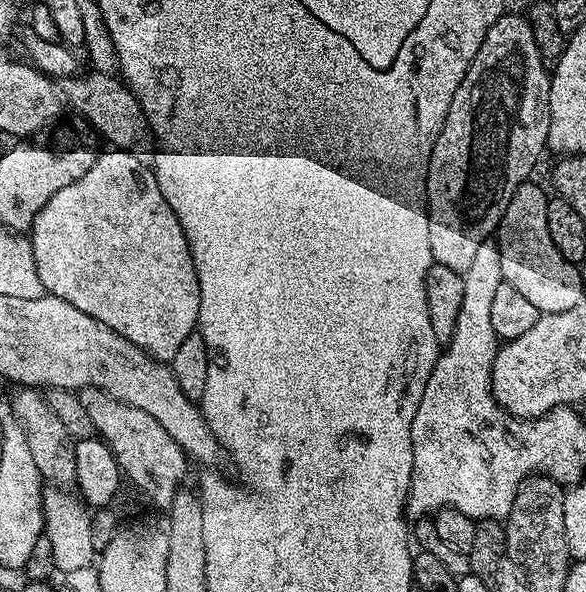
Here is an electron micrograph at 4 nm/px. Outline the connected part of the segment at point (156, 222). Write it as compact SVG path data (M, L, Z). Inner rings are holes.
M113 147L107 151L109 153L101 152L97 156L94 167L90 167L90 171L86 171L86 175L82 175L82 179L74 179L74 183L70 183L70 187L62 187L62 191L53 195L50 203L46 203L46 207L42 207L42 211L38 211L30 230L34 264L46 294L58 299L66 299L66 303L78 307L78 311L86 311L90 315L90 319L98 319L98 323L106 323L106 327L118 331L118 335L127 337L130 343L137 345L143 353L153 357L155 361L168 363L171 362L174 351L178 351L178 347L182 347L182 343L197 328L196 320L200 310L200 284L198 275L194 271L194 259L190 255L190 247L186 243L182 223L178 223L178 215L174 215L174 211L170 211L170 203L166 203L166 199L162 196L155 172L149 166L147 169L144 166L145 162L132 153Z

